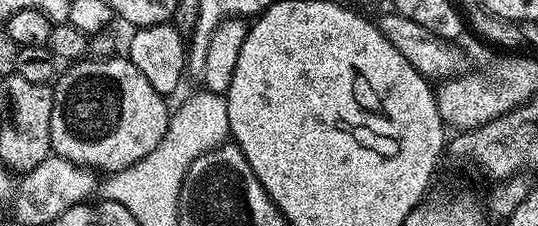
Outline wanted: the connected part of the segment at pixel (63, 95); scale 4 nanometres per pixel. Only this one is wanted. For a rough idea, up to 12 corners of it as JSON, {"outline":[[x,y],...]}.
{"outline":[[123,55],[55,81],[52,152],[121,172],[162,142],[165,97]]}

